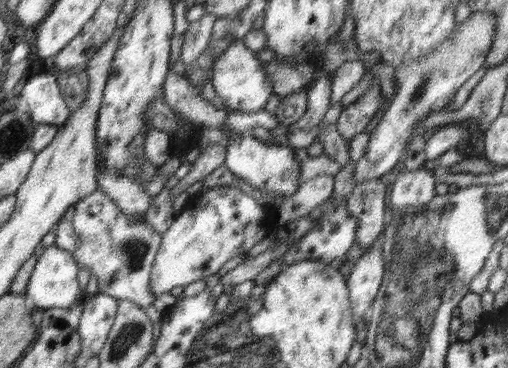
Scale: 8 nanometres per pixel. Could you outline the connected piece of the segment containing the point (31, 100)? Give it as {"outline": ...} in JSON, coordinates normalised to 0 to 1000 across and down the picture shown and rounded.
{"outline":[[[108,193],[75,198],[43,228],[39,264],[51,266],[59,293],[57,313],[71,340],[126,342],[140,313],[118,250],[112,209]]]}

